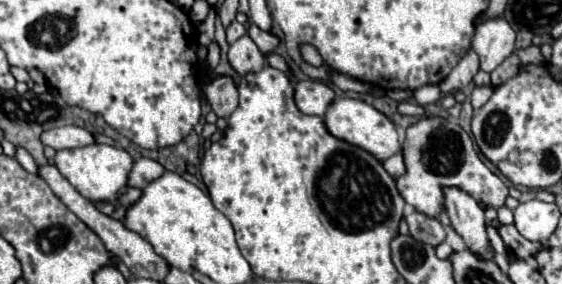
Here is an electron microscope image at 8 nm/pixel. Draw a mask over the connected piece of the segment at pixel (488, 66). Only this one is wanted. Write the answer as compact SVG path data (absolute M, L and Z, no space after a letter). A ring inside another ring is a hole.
M504 18L486 20L476 26L472 48L480 56L480 68L492 72L514 52L516 34Z

